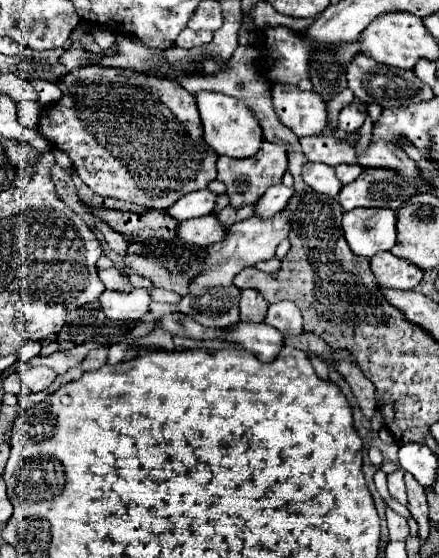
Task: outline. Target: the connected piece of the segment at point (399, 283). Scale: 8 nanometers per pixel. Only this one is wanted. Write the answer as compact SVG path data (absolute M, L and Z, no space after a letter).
M391 252L375 254L371 258L371 270L377 278L379 286L395 288L395 290L413 290L419 286L423 278L423 270L413 262L395 258Z

